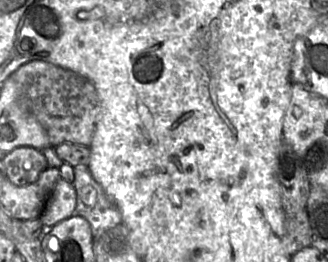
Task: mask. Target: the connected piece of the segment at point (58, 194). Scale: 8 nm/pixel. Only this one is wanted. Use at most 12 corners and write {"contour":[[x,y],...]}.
{"contour":[[60,178],[39,220],[46,229],[75,215],[73,183]]}

